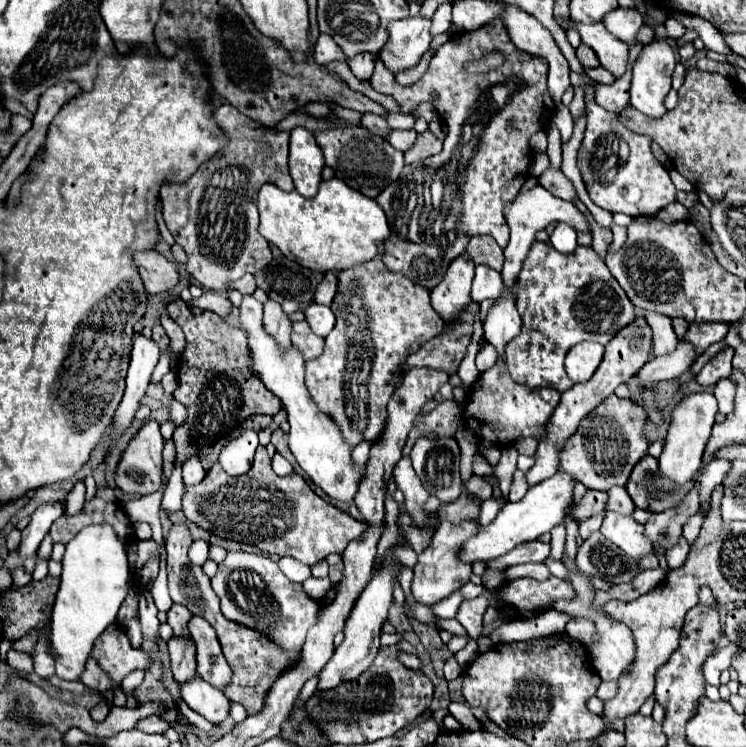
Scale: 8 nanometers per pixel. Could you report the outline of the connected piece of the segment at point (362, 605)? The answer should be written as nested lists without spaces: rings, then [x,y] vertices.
[[[390,550],[390,554],[384,560],[382,568],[374,572],[372,580],[368,582],[368,586],[364,588],[364,592],[358,598],[356,606],[352,608],[352,612],[346,620],[346,626],[344,626],[344,642],[334,650],[334,656],[320,670],[316,692],[324,692],[328,688],[336,688],[336,684],[342,684],[344,680],[358,678],[372,664],[372,660],[376,658],[378,648],[380,648],[382,624],[386,622],[388,608],[390,608],[390,602],[392,602],[392,582],[394,582],[394,578],[398,578],[400,568],[402,568],[402,564],[392,562],[392,550]]]

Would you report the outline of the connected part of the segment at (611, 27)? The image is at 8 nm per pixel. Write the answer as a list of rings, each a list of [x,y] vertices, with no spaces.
[[[616,8],[604,16],[604,26],[608,32],[612,32],[618,40],[626,44],[634,44],[638,28],[644,24],[642,14],[636,8]]]

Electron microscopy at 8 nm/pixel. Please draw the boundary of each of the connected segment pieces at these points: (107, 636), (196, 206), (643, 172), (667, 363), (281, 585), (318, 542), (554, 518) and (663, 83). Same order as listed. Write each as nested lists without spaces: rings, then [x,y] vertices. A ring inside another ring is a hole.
[[[110,624],[98,638],[92,648],[92,656],[100,662],[100,668],[120,684],[126,674],[132,670],[146,671],[151,664],[150,654],[144,649],[134,649],[126,636],[122,624]]]
[[[224,104],[216,112],[216,120],[224,134],[228,136],[228,146],[222,148],[222,152],[216,154],[218,164],[202,164],[200,170],[186,182],[186,184],[164,184],[160,190],[162,200],[162,212],[164,222],[168,230],[172,232],[176,244],[184,248],[188,254],[186,270],[208,290],[214,292],[228,292],[226,282],[242,278],[244,274],[258,272],[260,268],[266,268],[272,260],[270,244],[260,236],[258,232],[258,208],[256,208],[256,194],[262,184],[272,182],[282,190],[294,190],[292,178],[288,174],[288,130],[276,130],[276,128],[264,128],[264,124],[256,124],[254,120],[248,120],[242,112],[232,108],[232,104]],[[216,172],[216,184],[210,184],[212,176]]]
[[[594,88],[584,90],[586,98],[586,134],[578,150],[578,168],[584,178],[586,190],[592,202],[608,212],[624,212],[630,216],[636,214],[656,214],[666,204],[676,200],[676,188],[666,172],[666,168],[654,158],[650,144],[652,138],[636,134],[616,120],[618,114],[600,108],[594,102]],[[620,142],[628,146],[628,152],[620,152]]]
[[[678,342],[678,348],[666,356],[658,356],[654,360],[648,360],[644,364],[644,368],[640,368],[640,372],[636,374],[640,386],[652,386],[660,380],[674,380],[678,378],[684,370],[688,370],[692,366],[692,362],[696,360],[696,352],[692,348],[692,344],[686,342]]]
[[[228,552],[212,578],[212,588],[222,602],[226,618],[268,634],[284,650],[300,650],[306,632],[320,618],[320,604],[306,596],[302,584],[288,580],[278,564],[264,554]]]
[[[264,446],[256,450],[254,474],[232,478],[216,462],[200,486],[192,488],[192,496],[188,496],[188,490],[190,488],[186,488],[186,496],[182,496],[186,520],[220,538],[252,544],[264,554],[276,554],[280,558],[292,556],[308,566],[314,566],[328,554],[342,554],[348,542],[364,532],[364,522],[324,502],[300,474],[274,474]]]
[[[558,470],[552,478],[542,480],[540,484],[532,486],[526,496],[518,502],[506,502],[506,506],[498,512],[498,516],[486,524],[476,528],[476,536],[472,536],[472,540],[464,542],[464,550],[460,550],[460,556],[466,564],[474,564],[474,562],[488,562],[488,560],[496,560],[500,556],[504,556],[506,552],[510,552],[512,548],[524,544],[524,542],[532,542],[536,540],[540,534],[550,532],[556,524],[560,524],[572,504],[572,486],[574,486],[574,478],[562,470]]]
[[[654,38],[650,44],[642,48],[634,66],[632,66],[632,88],[630,88],[630,104],[650,118],[660,118],[666,114],[664,96],[670,90],[670,78],[676,66],[676,54],[672,44],[664,38]]]

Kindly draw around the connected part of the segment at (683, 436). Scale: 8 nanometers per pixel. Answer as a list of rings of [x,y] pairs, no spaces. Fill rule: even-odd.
[[[696,392],[696,394],[686,394],[672,410],[670,416],[670,426],[668,426],[668,436],[664,442],[664,450],[658,458],[662,474],[666,474],[676,486],[682,486],[690,482],[702,464],[702,454],[706,448],[706,442],[710,438],[710,430],[714,426],[714,416],[718,412],[716,398],[712,392]]]

